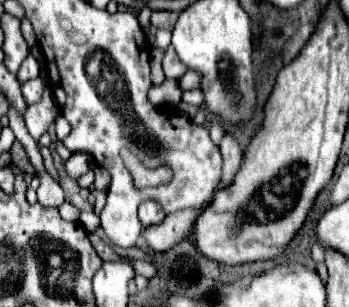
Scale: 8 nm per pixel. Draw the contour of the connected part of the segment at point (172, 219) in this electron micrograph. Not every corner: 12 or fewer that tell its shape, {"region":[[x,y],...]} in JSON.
{"region":[[212,203],[166,215],[142,231],[152,251],[174,249],[190,237]]}

